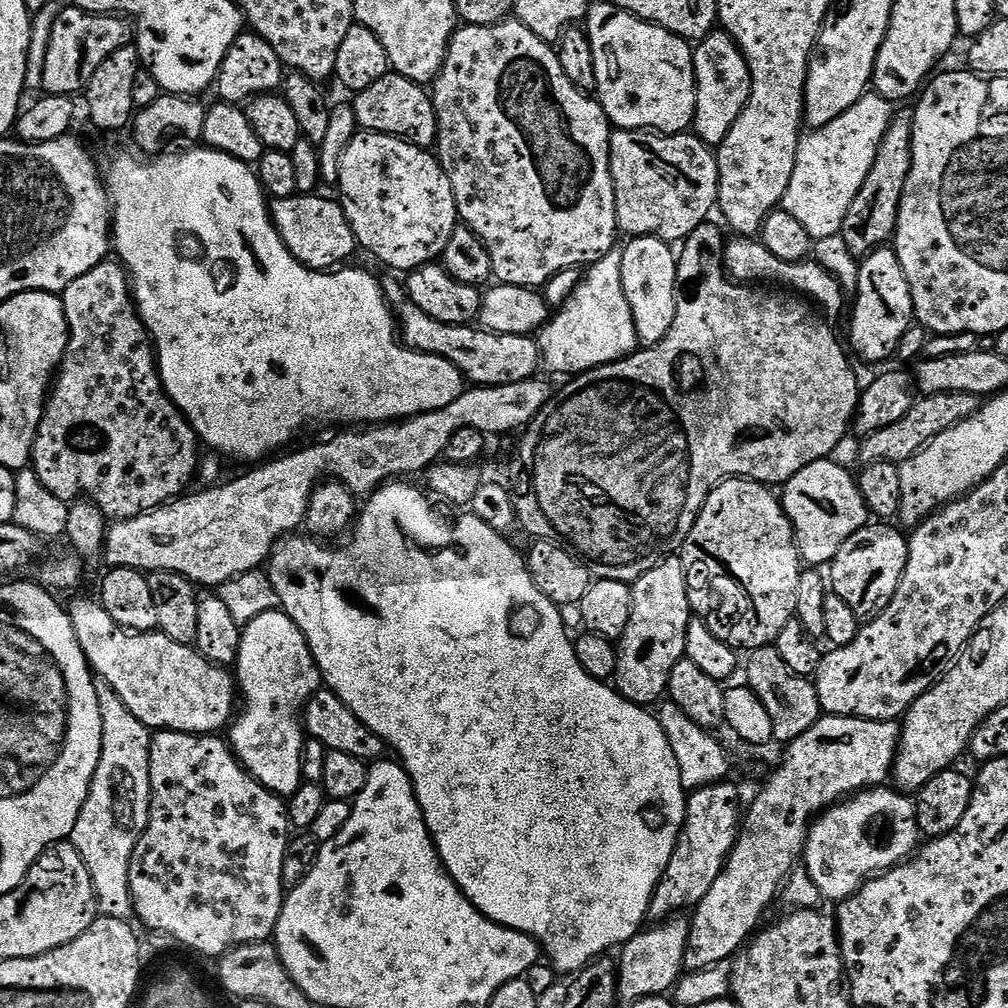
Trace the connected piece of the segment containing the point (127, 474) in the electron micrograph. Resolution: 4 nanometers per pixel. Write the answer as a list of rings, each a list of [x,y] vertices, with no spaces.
[[[109,258],[103,264],[94,266],[94,270],[82,274],[82,278],[74,278],[74,282],[64,287],[62,299],[68,323],[68,345],[66,354],[60,363],[58,375],[55,377],[50,395],[44,405],[44,417],[32,447],[30,468],[39,478],[41,485],[51,494],[67,502],[75,502],[85,496],[102,509],[109,521],[129,520],[142,515],[143,512],[153,512],[160,505],[167,504],[169,500],[177,499],[187,489],[184,487],[191,482],[192,476],[194,480],[197,475],[198,461],[201,459],[202,451],[200,452],[201,445],[198,443],[196,431],[190,426],[184,413],[178,410],[178,406],[164,392],[164,384],[160,381],[160,370],[156,366],[154,345],[148,331],[144,329],[144,324],[140,321],[140,315],[136,312],[136,301],[132,299],[130,277],[125,272],[123,264]]]

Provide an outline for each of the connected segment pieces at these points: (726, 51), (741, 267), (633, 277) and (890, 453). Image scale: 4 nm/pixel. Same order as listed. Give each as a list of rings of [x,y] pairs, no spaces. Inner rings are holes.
[[[714,30],[709,36],[695,45],[692,61],[696,71],[696,118],[695,135],[709,146],[719,146],[730,126],[742,114],[750,98],[752,79],[746,58],[736,44],[735,38],[723,30]]]
[[[732,238],[724,246],[724,267],[737,282],[767,282],[772,286],[783,286],[795,290],[807,298],[825,317],[833,318],[844,308],[846,295],[835,276],[827,272],[812,258],[807,260],[783,260],[774,258],[770,250],[756,238]],[[736,239],[736,240],[732,240]],[[764,280],[769,280],[764,281]]]
[[[638,236],[627,243],[622,248],[622,290],[626,294],[626,302],[630,302],[637,341],[651,346],[662,342],[674,324],[677,253],[669,241],[659,240],[656,236]]]
[[[939,392],[933,396],[924,396],[913,403],[912,409],[898,422],[890,422],[882,430],[874,434],[863,437],[860,443],[860,461],[861,465],[877,464],[883,460],[888,460],[897,466],[911,458],[915,452],[921,452],[927,444],[938,434],[950,430],[958,422],[970,418],[980,408],[981,397],[965,392]]]

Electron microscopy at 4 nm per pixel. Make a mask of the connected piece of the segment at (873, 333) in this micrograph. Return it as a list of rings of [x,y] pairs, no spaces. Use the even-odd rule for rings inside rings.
[[[895,247],[875,248],[871,254],[859,261],[858,284],[854,295],[856,305],[852,308],[851,351],[864,360],[876,364],[888,360],[896,351],[901,351],[909,328],[914,324],[914,302],[910,282],[898,262]]]

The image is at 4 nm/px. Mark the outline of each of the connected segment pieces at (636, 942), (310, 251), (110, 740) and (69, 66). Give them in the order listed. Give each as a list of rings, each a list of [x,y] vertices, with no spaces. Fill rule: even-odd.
[[[675,914],[667,919],[645,927],[619,949],[616,969],[616,991],[625,1002],[641,1000],[647,996],[663,996],[675,989],[685,971],[684,954],[688,941],[689,921],[683,915]]]
[[[297,194],[290,198],[272,200],[270,215],[282,242],[300,264],[315,272],[326,272],[343,265],[358,252],[356,235],[344,213],[344,207],[335,199],[327,200],[321,194]]]
[[[96,676],[92,685],[98,694],[98,706],[102,714],[102,750],[92,785],[88,791],[86,802],[78,814],[78,822],[74,826],[70,843],[78,850],[82,862],[86,862],[86,870],[90,870],[92,885],[96,891],[96,907],[99,915],[128,920],[133,915],[132,895],[130,894],[129,864],[134,854],[134,846],[138,846],[140,836],[148,828],[148,815],[152,801],[152,787],[150,786],[150,746],[153,733],[114,694],[110,682],[106,678]]]
[[[75,6],[61,7],[50,30],[50,46],[46,46],[46,66],[42,66],[43,91],[49,96],[75,97],[83,93],[90,78],[94,78],[94,70],[98,70],[114,50],[133,43],[133,40],[133,25],[123,15],[87,12]]]

